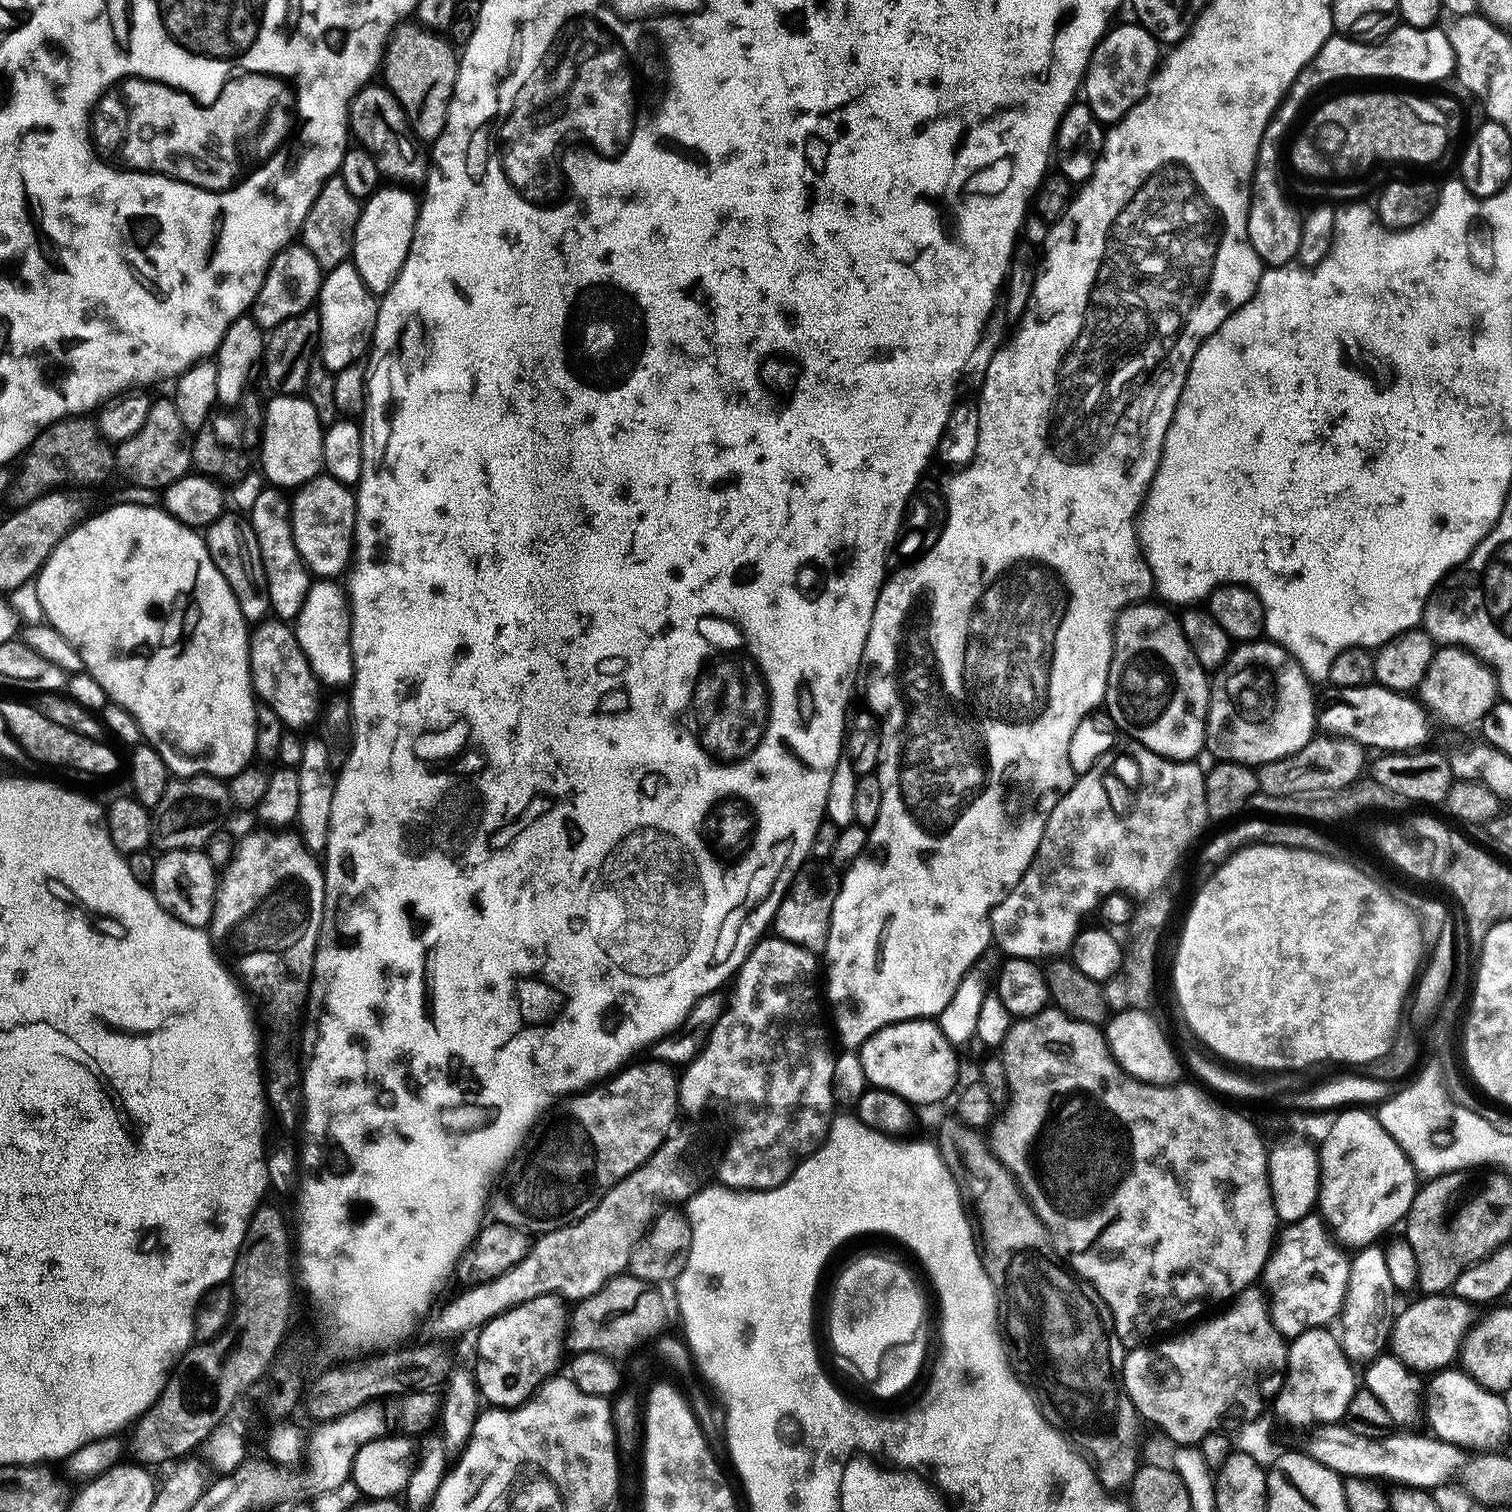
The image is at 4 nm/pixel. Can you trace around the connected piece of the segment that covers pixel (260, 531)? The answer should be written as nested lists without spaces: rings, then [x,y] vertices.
[[[266,486],[255,499],[250,511],[254,538],[258,538],[258,550],[262,554],[262,566],[266,570],[266,582],[270,590],[271,611],[285,622],[295,621],[302,610],[302,602],[308,593],[310,573],[304,559],[298,554],[298,546],[292,533],[292,505],[289,497],[275,486]]]

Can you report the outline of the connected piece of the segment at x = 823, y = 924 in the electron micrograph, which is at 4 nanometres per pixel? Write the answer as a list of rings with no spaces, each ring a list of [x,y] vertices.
[[[808,862],[796,873],[776,911],[775,935],[802,946],[808,952],[823,953],[828,944],[828,931],[832,925],[834,902],[840,893],[841,877],[828,862]]]

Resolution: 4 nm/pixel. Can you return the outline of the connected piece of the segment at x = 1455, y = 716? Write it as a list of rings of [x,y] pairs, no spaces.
[[[1440,646],[1433,651],[1428,673],[1418,689],[1418,699],[1435,719],[1437,716],[1448,724],[1475,725],[1497,703],[1496,678],[1492,669],[1471,652],[1455,646]]]

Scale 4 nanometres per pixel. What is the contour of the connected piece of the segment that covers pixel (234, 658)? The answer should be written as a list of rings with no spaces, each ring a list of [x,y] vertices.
[[[116,504],[88,521],[77,523],[72,531],[48,556],[48,561],[40,569],[34,580],[38,602],[42,602],[44,620],[51,624],[78,654],[84,663],[83,671],[96,679],[98,686],[108,696],[111,703],[122,706],[138,722],[140,735],[166,762],[173,777],[214,776],[231,778],[243,768],[253,763],[256,750],[256,705],[258,703],[252,690],[252,671],[248,665],[248,642],[250,624],[245,620],[238,602],[234,599],[234,590],[230,590],[226,578],[214,566],[208,547],[204,545],[203,535],[199,531],[179,524],[163,507],[147,508],[144,504]]]

